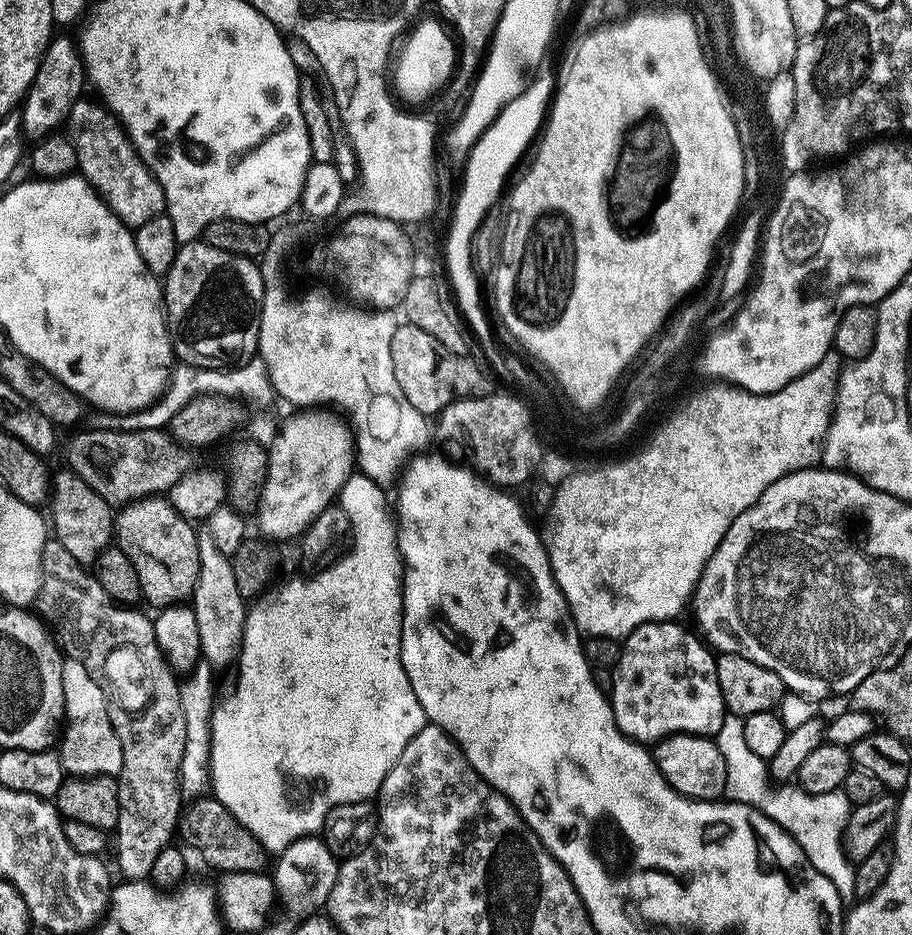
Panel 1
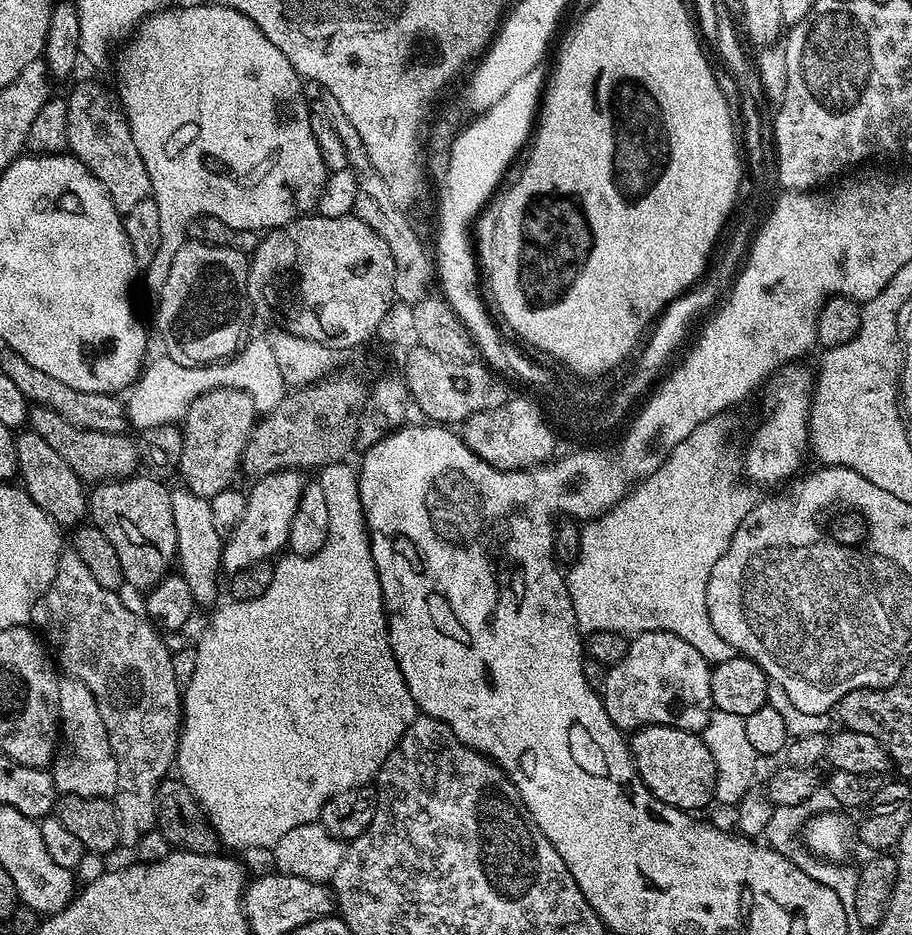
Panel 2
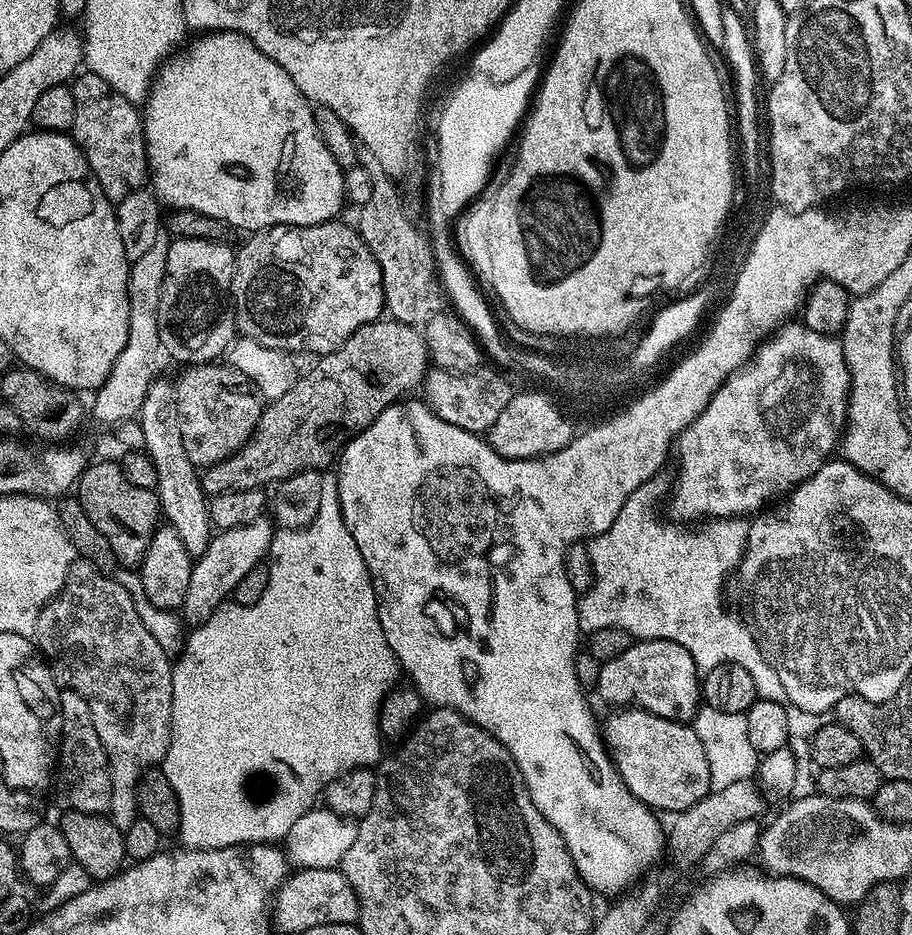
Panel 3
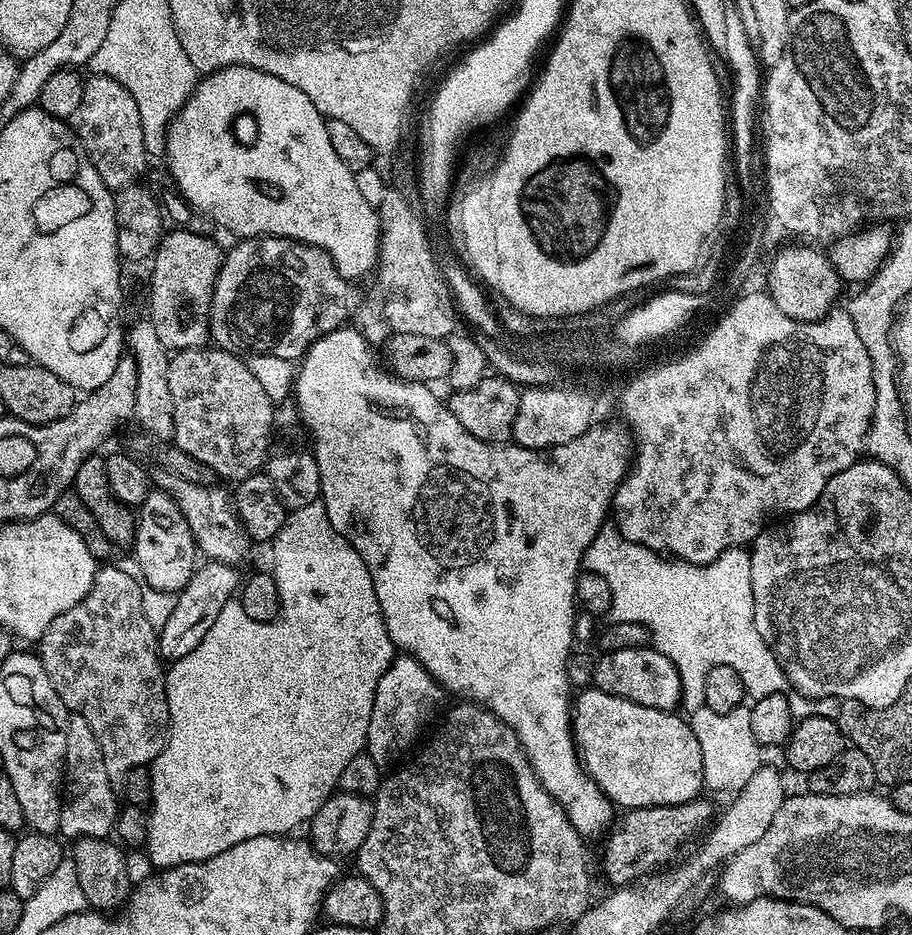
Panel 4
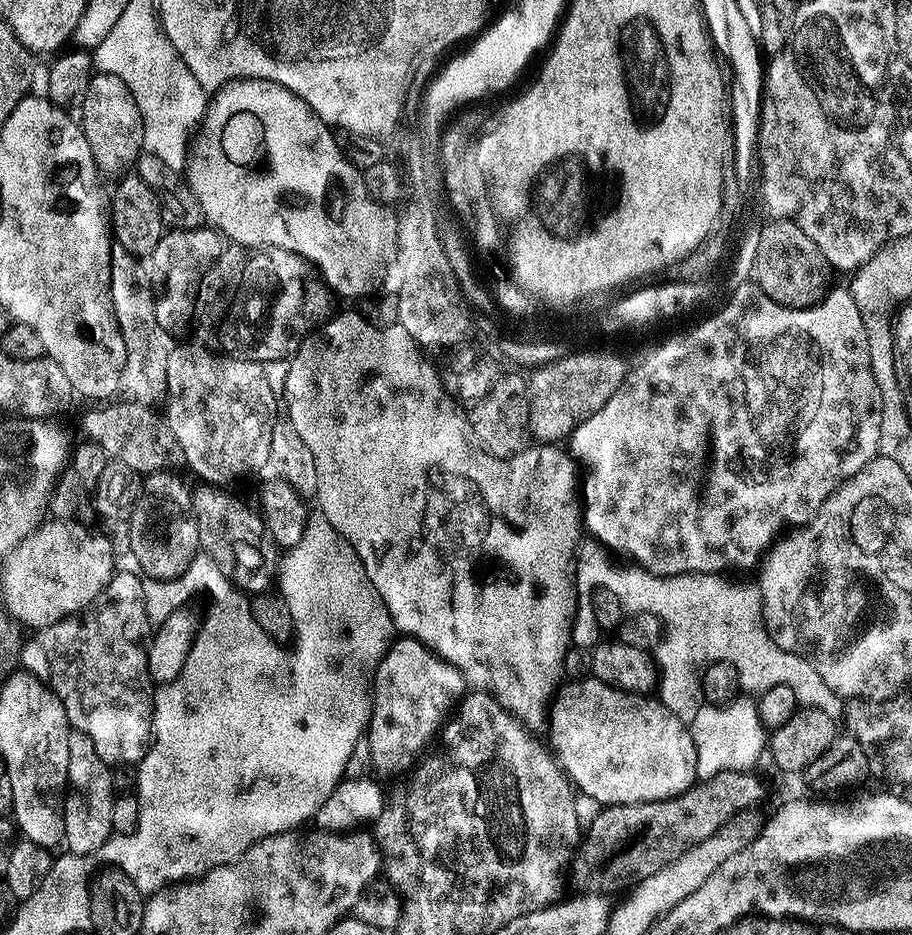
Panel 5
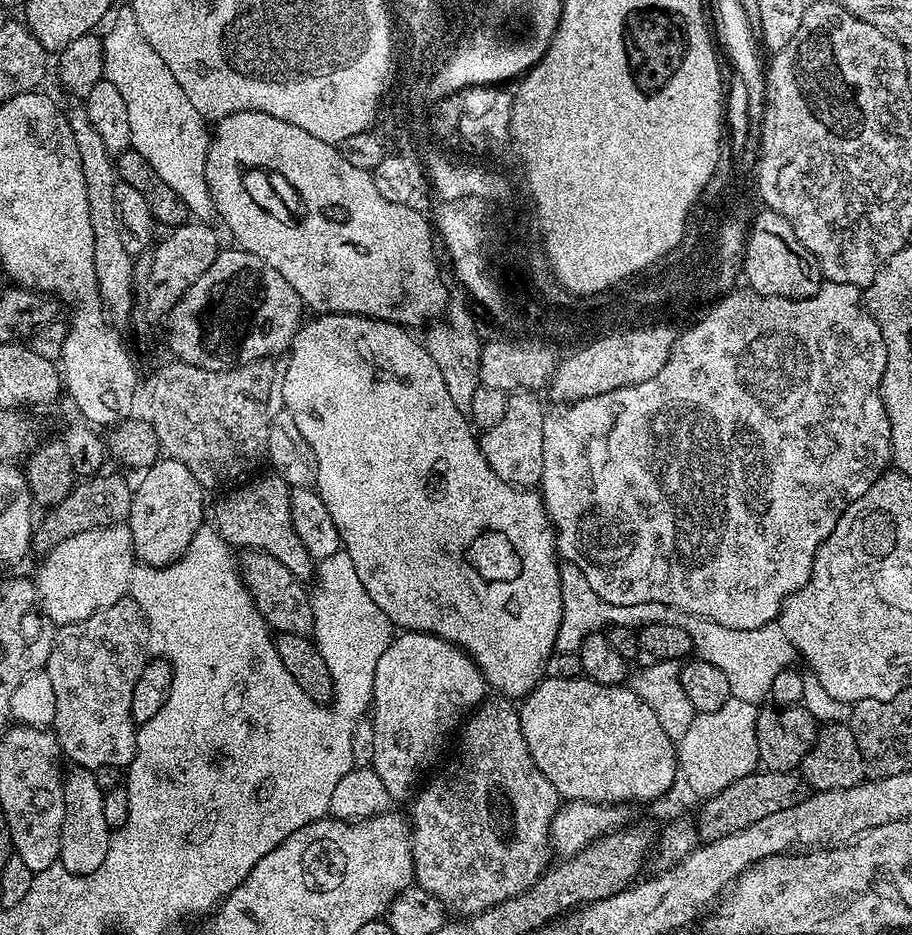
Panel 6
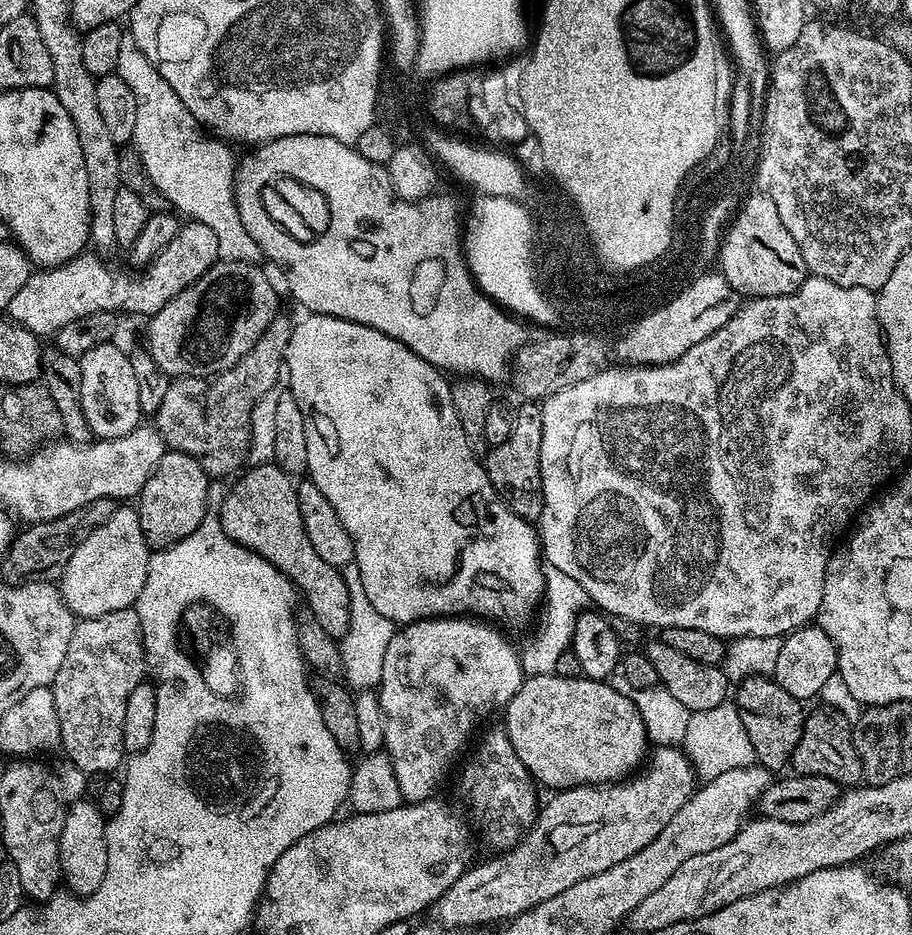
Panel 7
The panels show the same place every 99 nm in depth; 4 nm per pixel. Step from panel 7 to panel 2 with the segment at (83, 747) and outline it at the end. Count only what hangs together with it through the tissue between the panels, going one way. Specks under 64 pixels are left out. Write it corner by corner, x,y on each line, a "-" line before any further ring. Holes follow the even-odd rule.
71,550
61,551
56,560
54,582
50,582
42,598
38,598
31,623
41,633
48,632
53,646
57,648
56,656
65,668
63,671
78,677
90,694
94,694
94,702
98,702
98,714
102,714
118,766
118,786
114,797
118,830
121,841
134,846
147,832
156,828
156,791
160,781
169,775
173,767
180,741
182,685
175,678
173,653
160,641
161,633
145,617
135,616
126,610
118,592
101,586
94,579
94,574
86,570
86,562
82,562
82,558

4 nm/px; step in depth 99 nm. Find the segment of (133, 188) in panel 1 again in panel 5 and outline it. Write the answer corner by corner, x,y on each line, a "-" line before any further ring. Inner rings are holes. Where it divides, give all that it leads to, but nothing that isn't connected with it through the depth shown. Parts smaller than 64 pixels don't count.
105,72
92,75
90,86
86,86
86,98
78,109
78,123
90,146
97,172
105,177
119,178
133,171
144,146
144,127
138,106
122,78
114,78
114,74

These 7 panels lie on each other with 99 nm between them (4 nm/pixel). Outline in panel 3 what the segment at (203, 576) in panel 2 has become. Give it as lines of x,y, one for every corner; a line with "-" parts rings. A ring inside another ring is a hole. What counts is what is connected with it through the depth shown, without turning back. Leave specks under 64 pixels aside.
157,378
152,381
150,390
140,407
138,421
143,431
145,446
143,451
154,462
158,474
155,493
160,498
162,516
171,527
176,529
182,546
197,558
206,550
214,535
212,519
208,513
209,497
204,495
197,465
190,462
186,446
182,446
182,426
178,418
176,386
170,379

